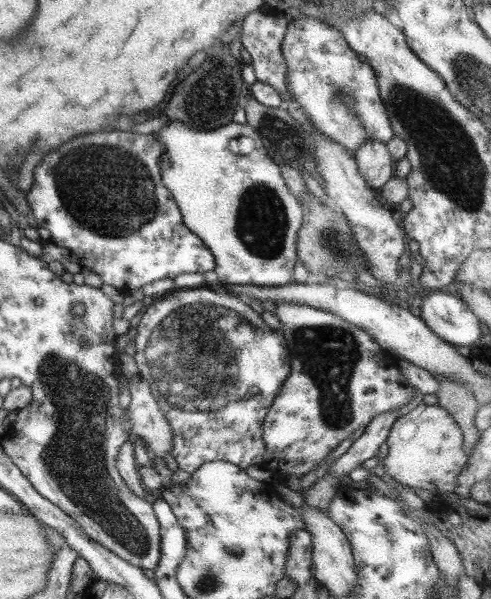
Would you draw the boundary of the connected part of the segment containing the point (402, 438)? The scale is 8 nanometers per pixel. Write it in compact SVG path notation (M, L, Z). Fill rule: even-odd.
M417 404L412 410L399 417L393 423L386 437L387 456L383 459L384 473L397 484L427 490L436 497L435 503L444 505L447 494L454 493L457 474L463 469L468 459L463 453L463 435L455 421L444 409L437 405Z

